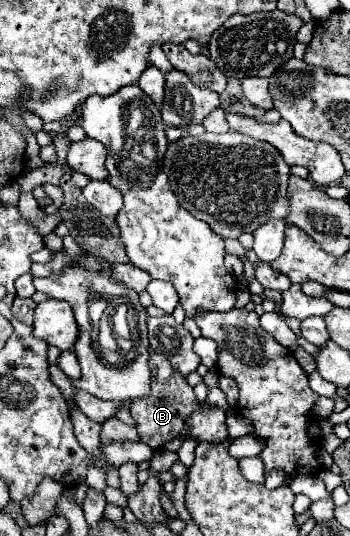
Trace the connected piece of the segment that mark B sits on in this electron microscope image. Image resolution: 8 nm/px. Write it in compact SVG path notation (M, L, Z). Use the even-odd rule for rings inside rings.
M151 354L149 368L151 368L151 392L149 396L143 396L141 400L133 400L129 406L129 412L137 420L141 442L149 446L163 446L165 442L177 438L179 430L183 428L183 418L193 414L199 408L199 402L193 396L193 388L175 368L171 368L165 356Z

